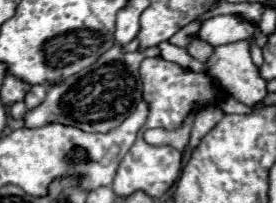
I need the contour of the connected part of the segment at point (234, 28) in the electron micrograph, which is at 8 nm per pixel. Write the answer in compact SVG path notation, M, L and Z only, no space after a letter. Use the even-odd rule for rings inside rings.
M217 16L209 18L201 24L201 40L211 46L231 44L243 38L251 38L255 26L251 22L243 22L237 16Z

